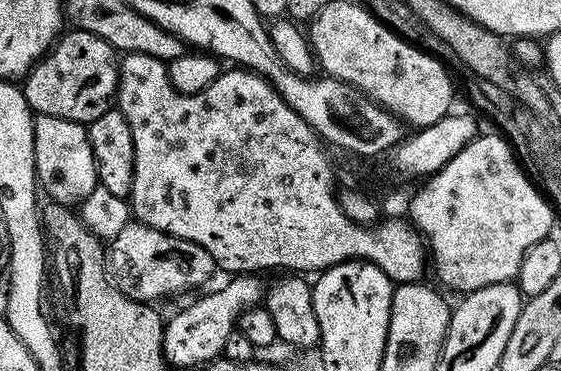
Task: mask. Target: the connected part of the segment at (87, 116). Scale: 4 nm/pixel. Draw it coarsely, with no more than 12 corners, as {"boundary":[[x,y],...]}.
{"boundary":[[68,31],[21,89],[31,111],[89,125],[115,102],[120,59]]}

